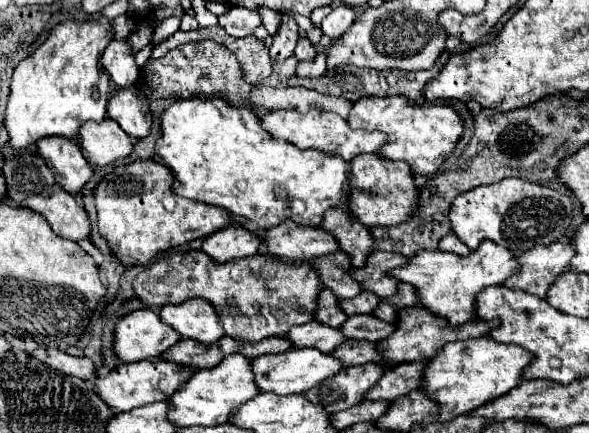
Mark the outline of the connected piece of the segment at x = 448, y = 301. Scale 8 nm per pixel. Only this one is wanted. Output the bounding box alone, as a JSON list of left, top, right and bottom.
[389,240,517,326]

